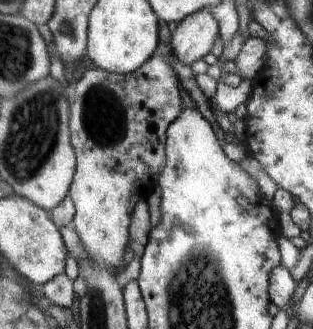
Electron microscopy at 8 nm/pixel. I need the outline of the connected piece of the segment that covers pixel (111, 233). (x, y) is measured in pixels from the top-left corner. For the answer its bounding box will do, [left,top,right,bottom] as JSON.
[68,53,182,271]

